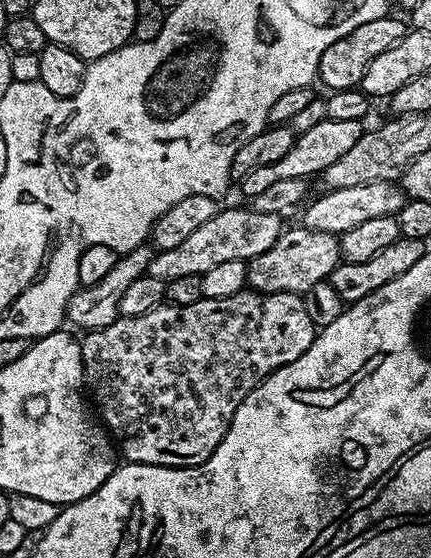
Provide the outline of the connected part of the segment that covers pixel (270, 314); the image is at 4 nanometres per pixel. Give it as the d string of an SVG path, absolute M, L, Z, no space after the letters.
M246 288L235 296L227 296L227 300L211 300L201 297L195 304L187 304L186 306L162 304L143 316L120 317L107 328L88 331L80 339L80 343L81 359L85 369L85 385L95 406L95 401L97 401L98 407L96 406L96 409L99 411L100 421L104 423L110 435L115 439L120 457L125 462L142 462L148 466L198 466L210 458L215 452L215 448L219 448L219 444L235 416L235 408L239 408L239 404L243 404L245 397L264 378L274 374L279 368L299 360L299 356L303 356L303 352L307 352L307 348L311 348L314 337L315 327L311 316L307 316L305 299L302 295L288 294L287 292L260 294L258 290Z

